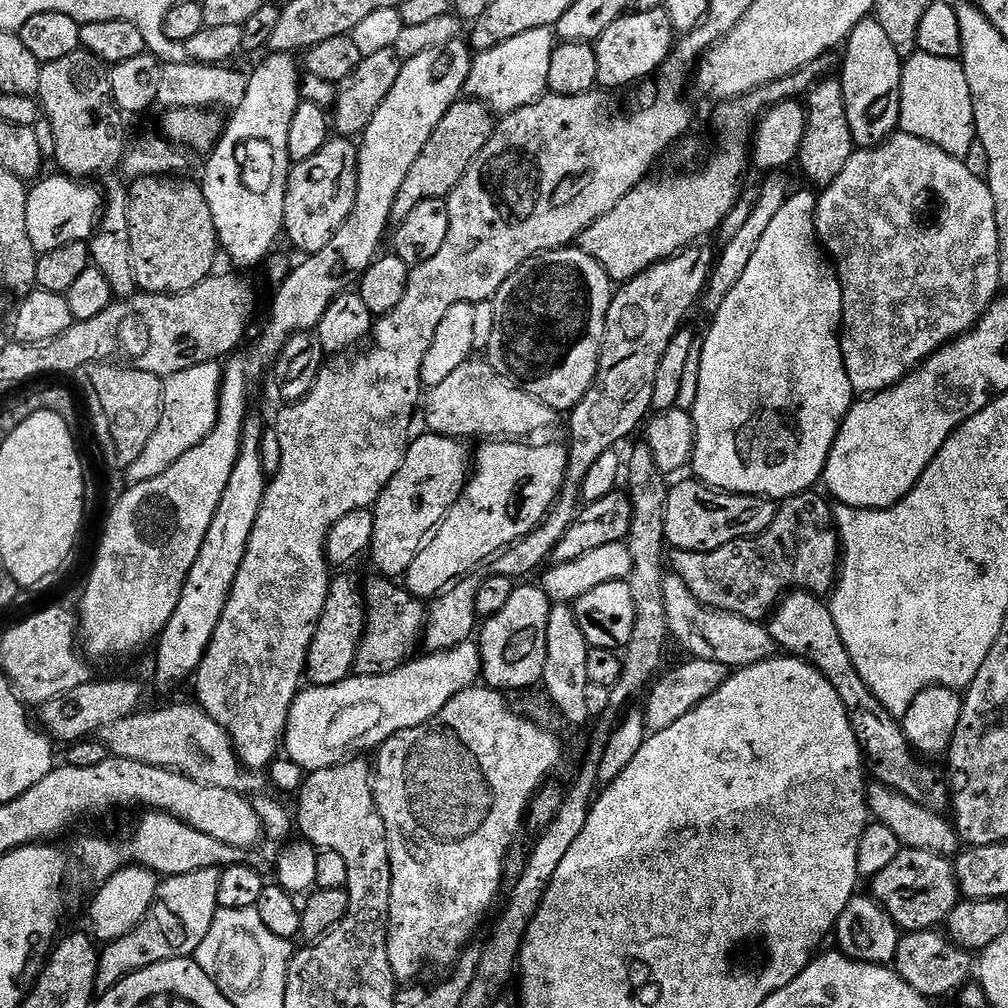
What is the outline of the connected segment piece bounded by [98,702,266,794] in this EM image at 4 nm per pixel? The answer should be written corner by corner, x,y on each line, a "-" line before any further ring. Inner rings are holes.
195,703
168,704
165,708
156,708
153,712
141,710
110,726
102,726
98,739
111,755
118,758
130,758
146,766
158,766
171,772
181,772
186,778
202,786
221,788
241,794
263,793
266,780
263,775
249,772
232,747
228,732
214,718
204,713

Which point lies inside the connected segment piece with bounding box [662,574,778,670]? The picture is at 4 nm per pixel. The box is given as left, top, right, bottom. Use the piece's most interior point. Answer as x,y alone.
706,633

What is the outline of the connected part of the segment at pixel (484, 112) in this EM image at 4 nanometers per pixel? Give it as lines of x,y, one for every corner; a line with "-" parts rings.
461,98
452,104
450,110
446,110
442,122
434,126
434,134
430,134
422,154
414,158
414,166
410,166
410,174
406,174
406,179
394,198
392,220
404,221
410,218
411,212
422,202
444,200
451,196
458,182
462,182
466,170
470,170
478,154
482,154
486,142
490,142
496,125
493,113
479,100

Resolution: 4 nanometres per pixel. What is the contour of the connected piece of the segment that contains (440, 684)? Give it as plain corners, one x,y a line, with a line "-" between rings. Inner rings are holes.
476,642
459,644
445,652
424,654
421,660
416,659
409,659
398,671
388,672
384,676
353,674
347,680
338,682
334,686
305,687
297,695
296,701
292,703
292,709
288,715
288,725
284,730
282,748
287,759
303,768
305,773
335,768
337,764
345,763
350,756
348,751
355,744
362,743
367,736
369,746
372,747
372,750
376,750
394,734
422,726
430,718
437,716
458,694
473,687
482,676
480,646

